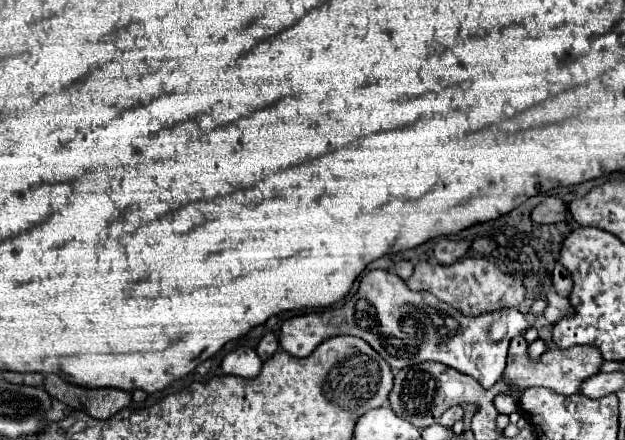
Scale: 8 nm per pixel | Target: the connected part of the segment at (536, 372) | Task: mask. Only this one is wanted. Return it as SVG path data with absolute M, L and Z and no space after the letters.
M517 336L511 340L511 346L509 346L509 354L507 354L507 368L505 368L505 378L515 382L519 388L529 388L529 386L545 386L553 392L559 392L559 394L575 394L581 390L581 384L599 374L601 370L601 364L603 364L603 356L601 352L597 352L597 348L589 348L589 346L577 346L577 348L567 348L567 350L561 350L561 348L551 348L547 350L537 362L529 360L529 354L527 354L527 342L523 336Z

